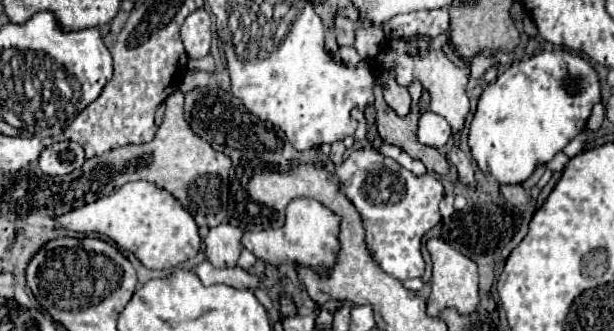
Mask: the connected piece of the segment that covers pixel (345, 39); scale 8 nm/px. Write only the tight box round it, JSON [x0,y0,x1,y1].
[335,17,355,45]

